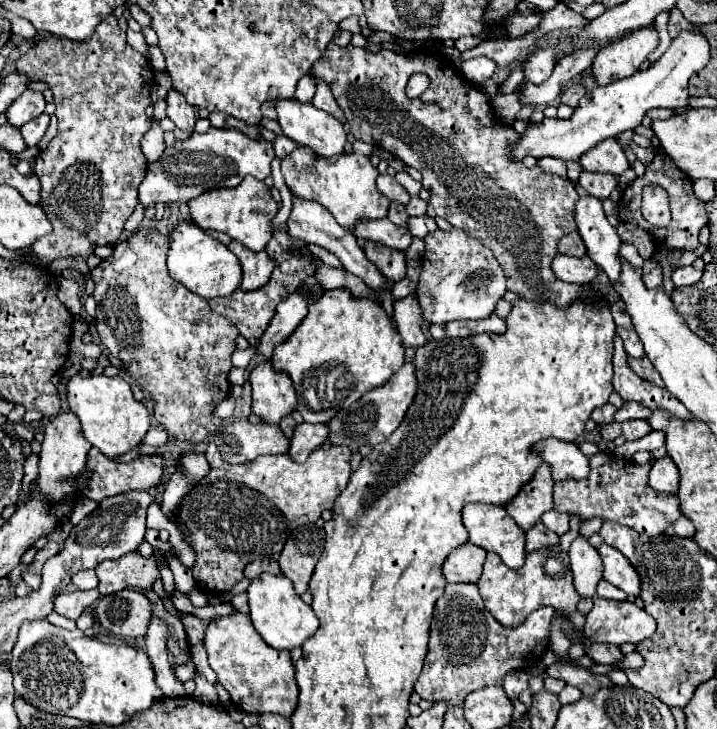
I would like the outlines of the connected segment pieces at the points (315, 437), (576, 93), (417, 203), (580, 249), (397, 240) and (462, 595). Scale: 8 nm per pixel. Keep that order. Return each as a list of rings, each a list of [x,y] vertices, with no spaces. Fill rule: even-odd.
[[[302,422],[294,428],[294,434],[290,438],[290,448],[288,448],[288,456],[294,462],[306,462],[306,458],[310,456],[312,450],[316,450],[318,446],[322,446],[328,438],[328,428],[326,424],[308,424]]]
[[[570,84],[570,86],[564,90],[564,94],[560,96],[560,100],[562,100],[562,104],[566,104],[566,106],[570,106],[570,108],[576,108],[576,106],[578,106],[578,100],[580,100],[586,92],[588,92],[588,90],[586,90],[584,84]]]
[[[414,196],[408,204],[406,204],[406,210],[410,216],[420,216],[420,214],[426,214],[426,202],[418,196]]]
[[[572,232],[572,234],[564,236],[564,238],[558,242],[558,252],[580,258],[580,256],[586,254],[586,246],[584,246],[584,240],[580,238],[580,234],[578,234],[578,232]]]
[[[362,218],[356,226],[352,226],[352,234],[360,240],[374,240],[378,244],[384,244],[396,250],[404,250],[412,242],[412,234],[408,234],[406,228],[392,224],[388,218],[380,218],[380,220]]]
[[[446,584],[444,596],[440,596],[434,606],[428,654],[414,690],[420,698],[432,702],[446,700],[450,706],[462,706],[468,692],[502,684],[506,672],[522,670],[538,662],[548,648],[552,616],[554,608],[542,606],[542,610],[534,610],[520,626],[506,628],[492,618],[476,584]]]

